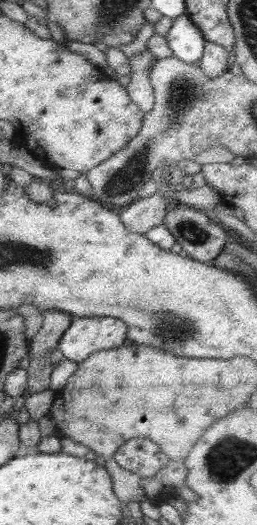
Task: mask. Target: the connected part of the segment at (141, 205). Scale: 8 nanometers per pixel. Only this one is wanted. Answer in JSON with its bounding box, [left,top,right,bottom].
[118,190,169,234]

